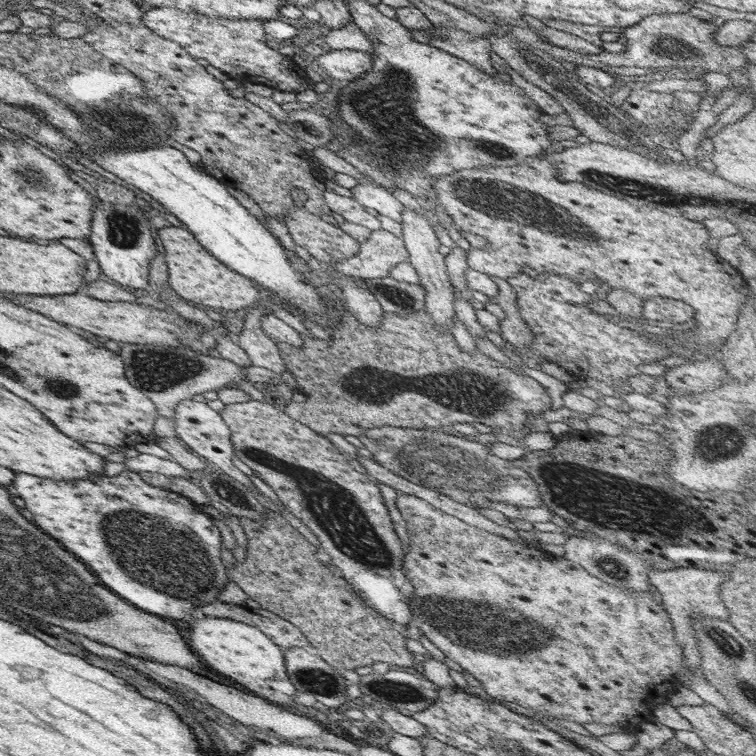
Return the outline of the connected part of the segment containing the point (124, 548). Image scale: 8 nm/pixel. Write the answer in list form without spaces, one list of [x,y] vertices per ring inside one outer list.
[[[126,470],[113,477],[102,474],[68,480],[16,473],[12,486],[12,490],[16,491],[14,496],[24,500],[24,506],[32,514],[37,527],[48,532],[66,550],[76,552],[76,556],[90,566],[92,572],[96,572],[104,586],[118,596],[124,596],[130,604],[142,608],[144,612],[152,612],[162,618],[172,618],[172,614],[184,616],[186,610],[212,604],[229,583],[228,571],[220,558],[218,526],[214,526],[214,522],[200,512],[193,500],[170,489],[145,483],[138,473]]]

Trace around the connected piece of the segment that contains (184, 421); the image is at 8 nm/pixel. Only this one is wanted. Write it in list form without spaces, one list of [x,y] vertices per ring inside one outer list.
[[[194,398],[184,399],[178,403],[176,410],[174,410],[173,422],[176,436],[182,440],[188,449],[209,462],[213,469],[225,472],[238,482],[248,486],[250,491],[258,493],[258,489],[248,477],[245,469],[235,460],[236,453],[234,453],[234,447],[232,446],[232,433],[220,413],[210,408],[206,402],[198,402]]]

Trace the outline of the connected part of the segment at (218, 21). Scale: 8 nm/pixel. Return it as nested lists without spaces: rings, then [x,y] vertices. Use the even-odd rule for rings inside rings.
[[[160,7],[144,14],[144,24],[148,24],[148,28],[156,34],[178,43],[192,57],[204,58],[212,66],[238,80],[266,84],[282,92],[298,92],[307,86],[307,77],[295,58],[281,56],[266,46],[263,20],[208,17],[179,8]]]

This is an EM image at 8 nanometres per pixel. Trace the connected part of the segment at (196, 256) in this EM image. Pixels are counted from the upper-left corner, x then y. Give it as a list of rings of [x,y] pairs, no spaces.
[[[164,227],[158,230],[162,246],[166,250],[168,283],[185,300],[209,306],[216,310],[237,311],[258,306],[260,292],[248,278],[228,269],[211,256],[185,227]]]

